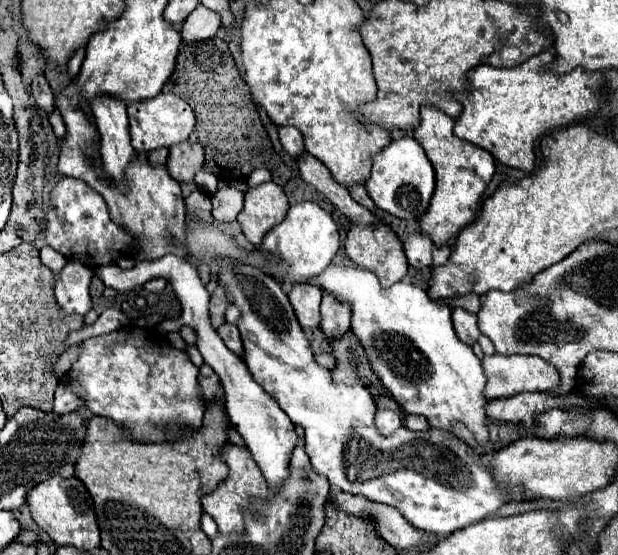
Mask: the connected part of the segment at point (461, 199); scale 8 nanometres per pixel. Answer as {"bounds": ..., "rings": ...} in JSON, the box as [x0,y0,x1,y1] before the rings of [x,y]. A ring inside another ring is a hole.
{"bounds":[413,106,495,246],"rings":[[[423,106],[421,124],[413,130],[413,138],[427,152],[427,158],[435,168],[435,180],[437,180],[431,206],[419,218],[419,228],[425,234],[429,234],[437,246],[447,244],[453,234],[457,234],[463,226],[469,226],[477,218],[483,194],[495,172],[495,158],[487,150],[457,138],[453,134],[453,124],[455,120],[445,112],[435,110],[433,106]]]}

